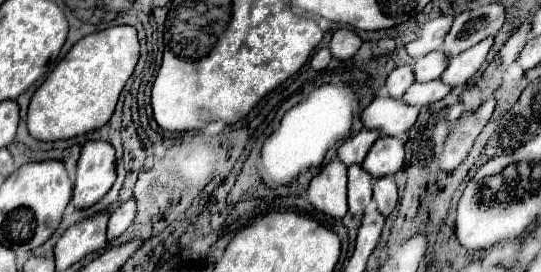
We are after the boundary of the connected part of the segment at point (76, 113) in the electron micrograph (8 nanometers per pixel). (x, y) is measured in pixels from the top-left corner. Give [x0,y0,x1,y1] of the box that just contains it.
[27,25,139,141]

